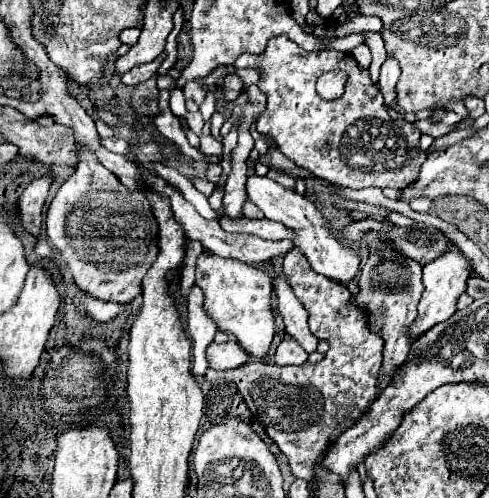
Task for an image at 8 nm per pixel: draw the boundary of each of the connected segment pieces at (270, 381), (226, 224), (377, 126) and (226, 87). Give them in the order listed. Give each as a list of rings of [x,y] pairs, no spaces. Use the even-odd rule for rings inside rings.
[[[297,247],[283,257],[283,275],[289,279],[293,293],[309,313],[309,329],[313,335],[329,343],[325,359],[317,363],[307,361],[301,366],[283,367],[249,361],[233,371],[209,368],[205,377],[211,381],[225,379],[233,383],[253,417],[265,427],[267,435],[277,443],[281,453],[287,455],[293,475],[310,482],[315,459],[357,421],[365,405],[375,397],[385,343],[381,335],[371,331],[369,311],[365,307],[349,305],[349,289],[315,273]]]
[[[241,217],[239,221],[227,221],[227,219],[221,219],[219,221],[221,229],[223,231],[231,231],[231,233],[253,233],[253,235],[259,235],[259,237],[265,237],[265,239],[291,239],[291,231],[277,223],[277,221],[271,221],[271,219],[247,219],[247,217]]]
[[[279,35],[267,41],[263,55],[241,55],[235,67],[261,67],[259,89],[267,95],[267,109],[259,117],[255,129],[269,133],[277,149],[297,167],[321,177],[333,185],[363,189],[363,187],[393,187],[405,189],[417,177],[417,169],[427,159],[419,149],[417,129],[411,123],[393,121],[385,111],[379,89],[371,83],[369,73],[359,69],[349,53],[341,51],[305,51],[289,37]],[[341,69],[349,75],[345,93],[335,101],[325,101],[315,91],[315,81],[321,73]],[[353,153],[359,153],[351,159]]]
[[[235,73],[225,75],[225,79],[223,79],[223,83],[221,83],[221,89],[223,89],[223,97],[225,97],[225,101],[235,101],[235,99],[239,97],[241,87],[243,87],[243,81],[241,81],[239,75],[235,75]]]

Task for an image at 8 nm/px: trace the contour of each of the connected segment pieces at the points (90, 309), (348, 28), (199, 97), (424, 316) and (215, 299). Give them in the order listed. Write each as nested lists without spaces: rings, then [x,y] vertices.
[[[77,297],[77,307],[81,311],[87,311],[89,315],[95,317],[95,321],[109,321],[115,315],[127,311],[127,305],[119,305],[119,303],[111,303],[111,301],[101,301],[101,299],[93,299],[93,297]]]
[[[357,15],[350,22],[338,26],[334,38],[342,38],[353,33],[363,31],[379,31],[381,29],[381,19],[375,16]]]
[[[187,81],[183,85],[183,93],[185,93],[187,99],[193,99],[197,105],[201,105],[203,99],[205,99],[205,91],[203,91],[203,87],[197,81]]]
[[[453,247],[449,253],[445,253],[443,257],[427,263],[423,267],[423,285],[425,291],[421,295],[421,301],[417,305],[417,319],[413,321],[413,325],[409,327],[409,337],[421,337],[423,333],[427,333],[433,325],[447,321],[455,311],[457,311],[457,299],[461,293],[465,293],[467,287],[467,279],[469,279],[471,267],[469,261],[465,259],[465,255],[459,251],[459,247]]]
[[[201,253],[197,261],[197,279],[195,283],[205,295],[203,309],[211,317],[219,331],[231,333],[237,343],[257,359],[267,359],[273,335],[275,335],[275,317],[271,309],[271,279],[241,261],[217,257],[213,253]]]

